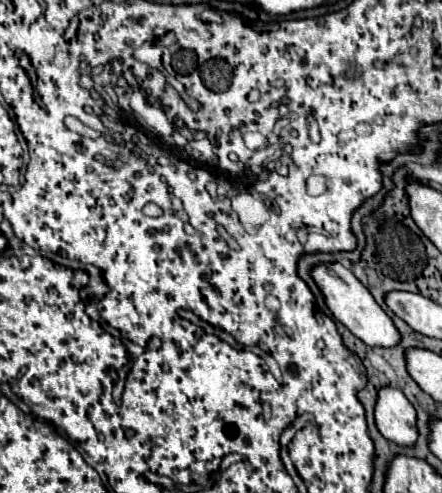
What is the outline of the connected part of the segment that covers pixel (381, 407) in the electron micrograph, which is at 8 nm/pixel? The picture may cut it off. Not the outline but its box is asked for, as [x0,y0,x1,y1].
[375,384,417,446]

